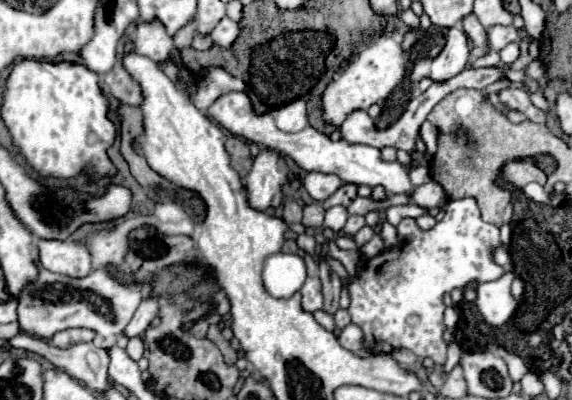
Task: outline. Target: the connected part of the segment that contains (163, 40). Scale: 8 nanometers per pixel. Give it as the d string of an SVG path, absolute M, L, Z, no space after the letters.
M140 22L132 44L138 54L148 56L154 62L168 60L170 52L172 52L172 36L166 34L166 30L160 22L152 22L152 24Z

